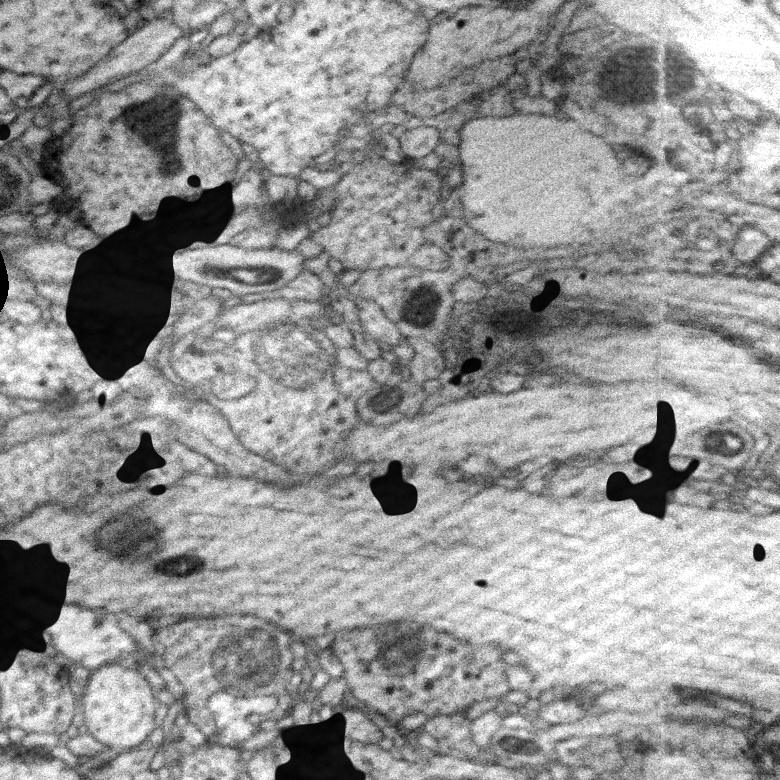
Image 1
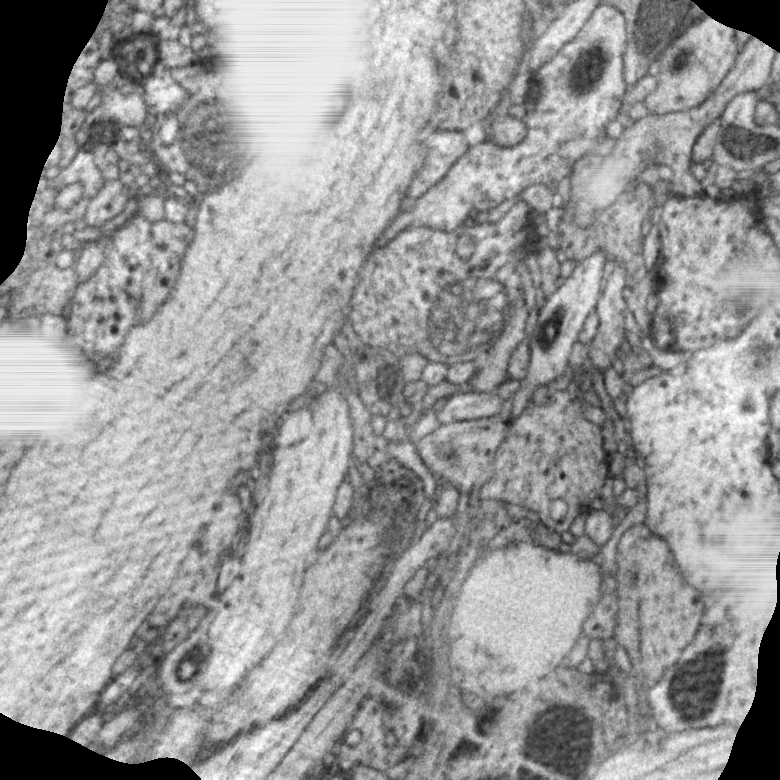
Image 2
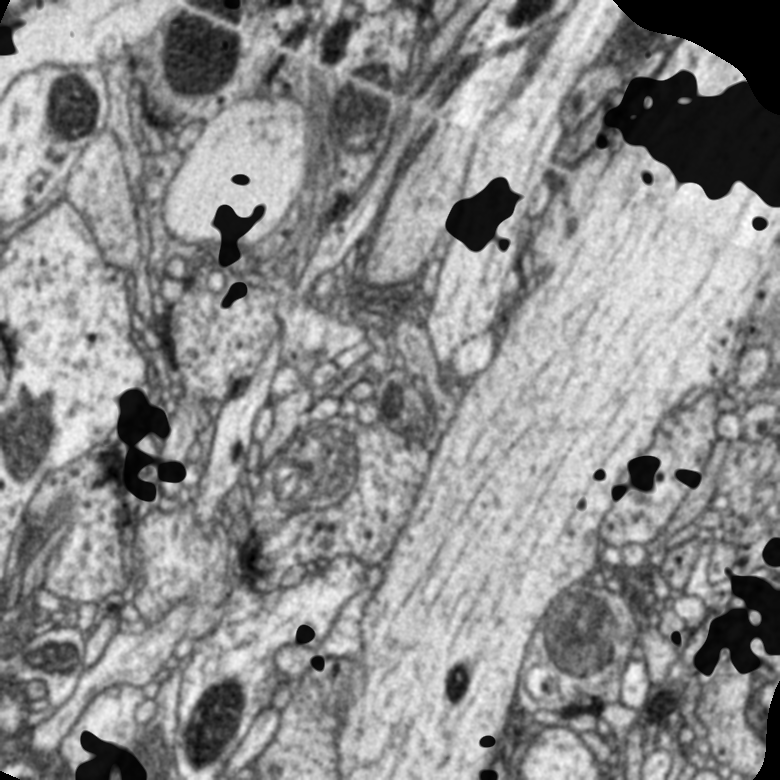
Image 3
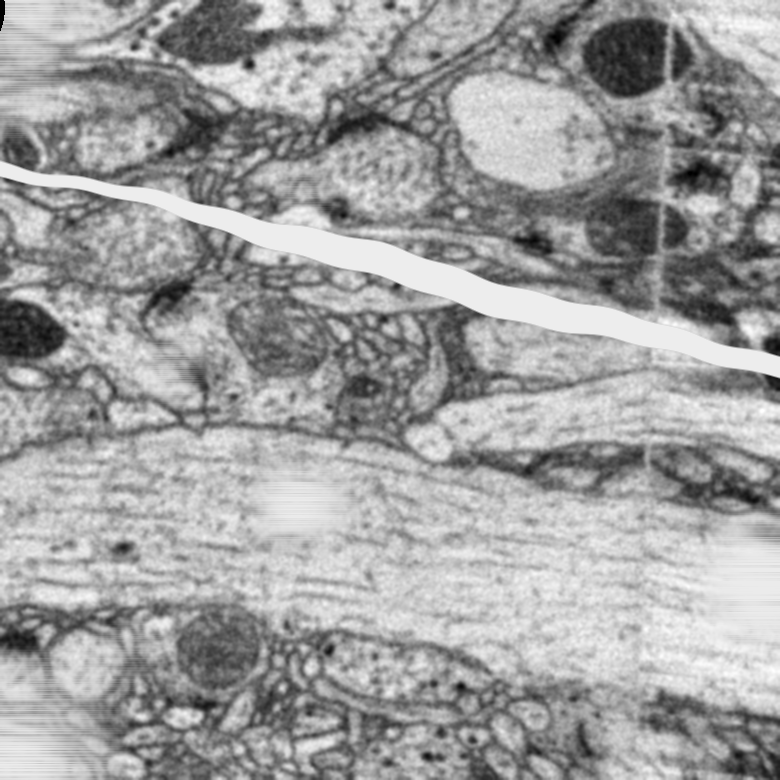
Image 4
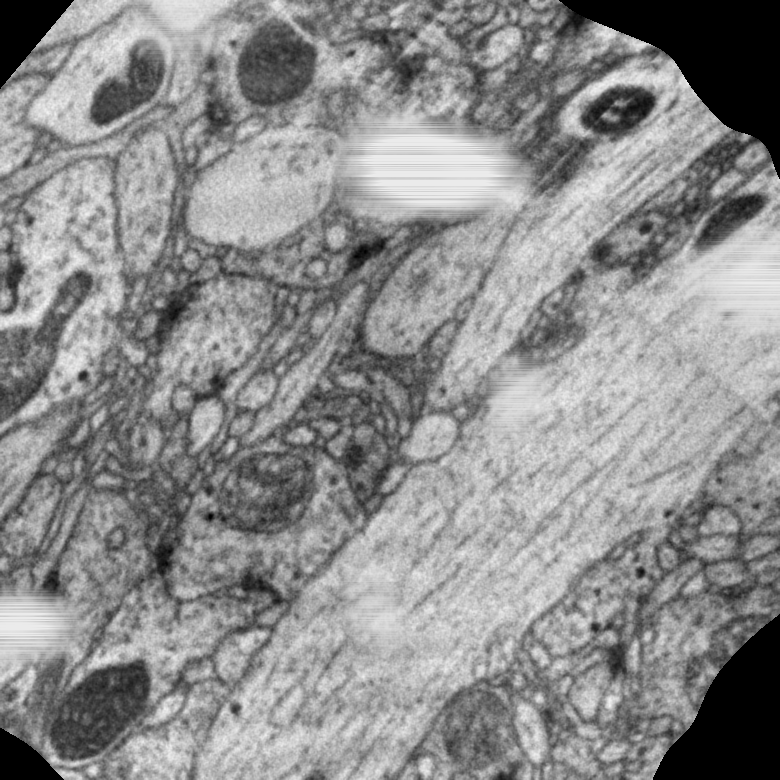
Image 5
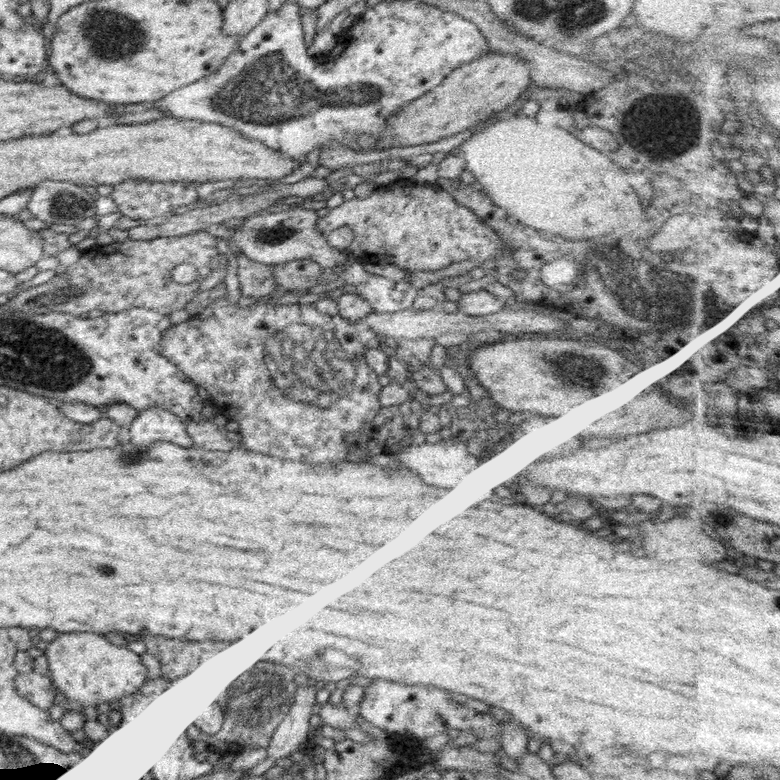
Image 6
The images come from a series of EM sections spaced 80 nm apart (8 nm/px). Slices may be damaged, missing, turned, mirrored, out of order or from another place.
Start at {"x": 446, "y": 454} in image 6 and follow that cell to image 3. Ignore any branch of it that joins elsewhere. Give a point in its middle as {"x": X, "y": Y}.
{"x": 473, "y": 356}

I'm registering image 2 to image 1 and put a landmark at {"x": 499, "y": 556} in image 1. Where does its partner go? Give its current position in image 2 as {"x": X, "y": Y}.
{"x": 193, "y": 412}

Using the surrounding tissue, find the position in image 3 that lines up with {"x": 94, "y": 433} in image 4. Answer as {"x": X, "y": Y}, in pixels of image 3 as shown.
{"x": 339, "y": 677}

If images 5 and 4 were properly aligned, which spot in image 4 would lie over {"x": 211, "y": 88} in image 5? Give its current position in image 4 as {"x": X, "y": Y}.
{"x": 568, "y": 20}

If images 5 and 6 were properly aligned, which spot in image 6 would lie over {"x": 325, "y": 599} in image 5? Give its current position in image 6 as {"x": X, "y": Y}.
{"x": 261, "y": 480}

